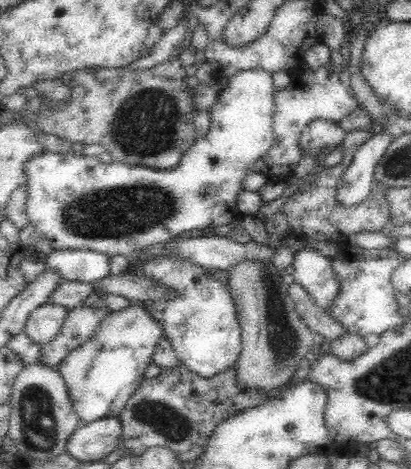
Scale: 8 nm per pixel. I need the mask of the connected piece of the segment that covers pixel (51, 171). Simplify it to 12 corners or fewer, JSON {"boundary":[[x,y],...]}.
{"boundary":[[273,76],[220,86],[171,169],[44,150],[27,215],[54,249],[130,255],[241,217]]}

